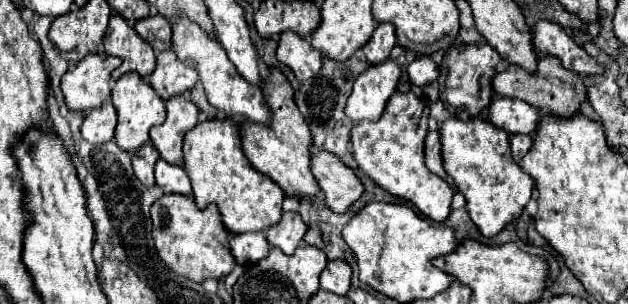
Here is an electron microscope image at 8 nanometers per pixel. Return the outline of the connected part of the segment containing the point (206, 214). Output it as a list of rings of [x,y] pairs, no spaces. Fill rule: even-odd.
[[[162,195],[150,211],[156,251],[176,275],[202,283],[206,279],[222,279],[234,271],[236,259],[230,251],[230,231],[224,227],[216,205],[198,209],[190,195]]]

